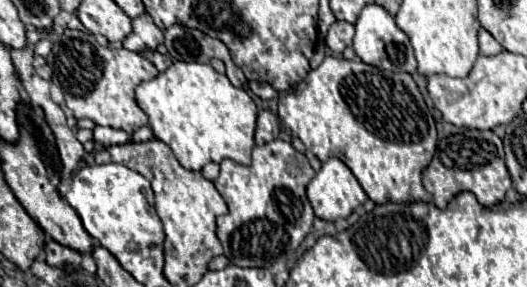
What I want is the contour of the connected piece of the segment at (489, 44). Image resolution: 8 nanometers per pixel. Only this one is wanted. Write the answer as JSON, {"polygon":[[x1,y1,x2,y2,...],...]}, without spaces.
{"polygon":[[480,29,478,41,480,41,480,55,484,55,484,57,492,57,502,51,502,45,486,29]]}

